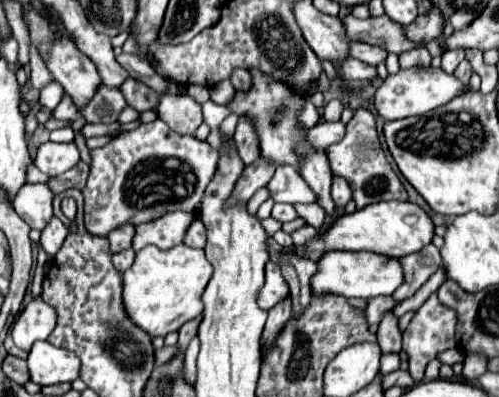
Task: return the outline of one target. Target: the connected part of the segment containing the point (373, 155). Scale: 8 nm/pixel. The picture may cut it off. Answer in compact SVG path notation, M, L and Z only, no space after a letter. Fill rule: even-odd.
M360 107L352 119L358 119L358 121L350 121L346 125L346 137L340 143L334 143L326 149L332 175L346 177L346 181L352 189L356 209L362 209L362 207L366 207L370 203L378 203L378 201L390 201L390 199L408 201L404 185L400 183L398 175L392 171L390 163L386 161L386 155L378 141L374 115L368 109Z

